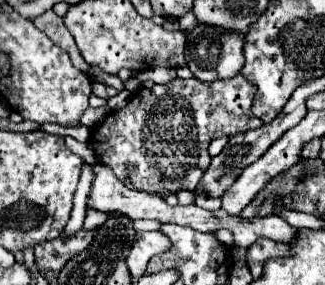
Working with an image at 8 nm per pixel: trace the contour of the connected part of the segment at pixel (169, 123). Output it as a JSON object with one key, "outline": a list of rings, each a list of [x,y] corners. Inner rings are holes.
{"outline":[[[243,75],[213,83],[201,83],[195,77],[171,79],[165,85],[153,85],[151,89],[143,87],[133,93],[123,109],[111,111],[103,119],[103,123],[91,129],[91,147],[97,155],[97,163],[111,167],[115,177],[119,177],[119,181],[123,181],[123,185],[127,185],[129,189],[145,189],[147,193],[159,193],[159,197],[167,193],[177,193],[181,189],[195,191],[197,183],[207,171],[207,165],[211,163],[207,147],[213,139],[223,135],[231,137],[263,125],[263,121],[257,119],[251,111],[255,93],[257,87],[251,85]]]}

